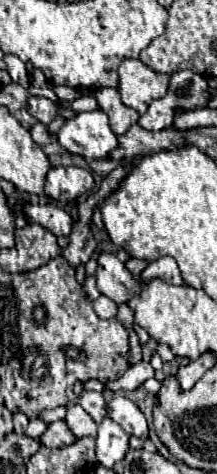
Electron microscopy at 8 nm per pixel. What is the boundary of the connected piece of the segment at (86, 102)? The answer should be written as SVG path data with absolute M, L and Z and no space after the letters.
M79 97L73 103L63 101L63 105L69 107L69 109L75 109L75 111L95 111L95 109L99 109L99 103L97 103L95 97Z

